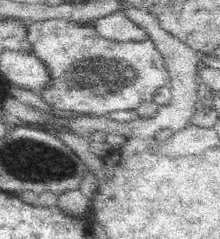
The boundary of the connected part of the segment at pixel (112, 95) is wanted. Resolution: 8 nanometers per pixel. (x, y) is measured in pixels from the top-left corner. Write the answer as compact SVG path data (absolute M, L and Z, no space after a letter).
M46 20L35 22L29 27L29 37L35 45L35 55L50 66L55 80L53 88L42 96L56 107L55 111L73 116L82 113L102 113L112 110L137 109L142 99L153 99L152 93L160 85L171 85L168 62L164 62L163 53L151 38L134 41L116 41L102 37L93 27L84 27L68 20Z

